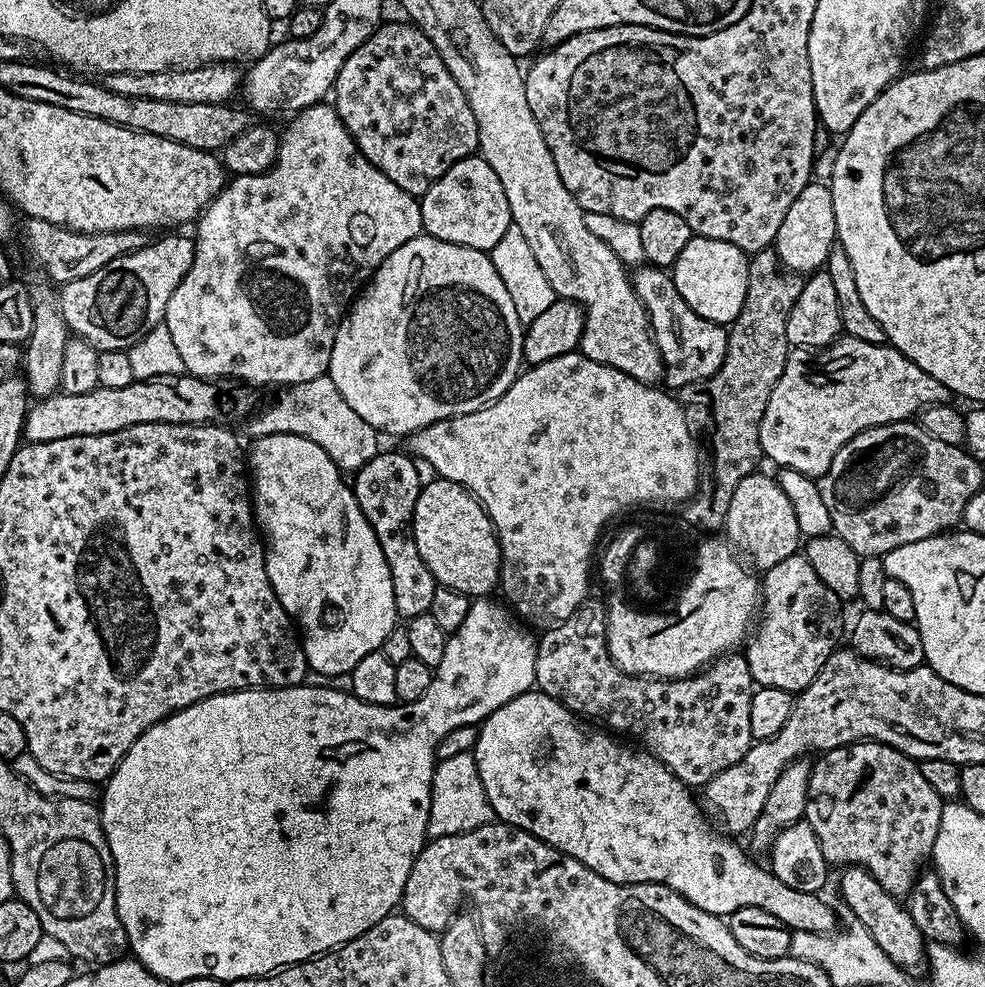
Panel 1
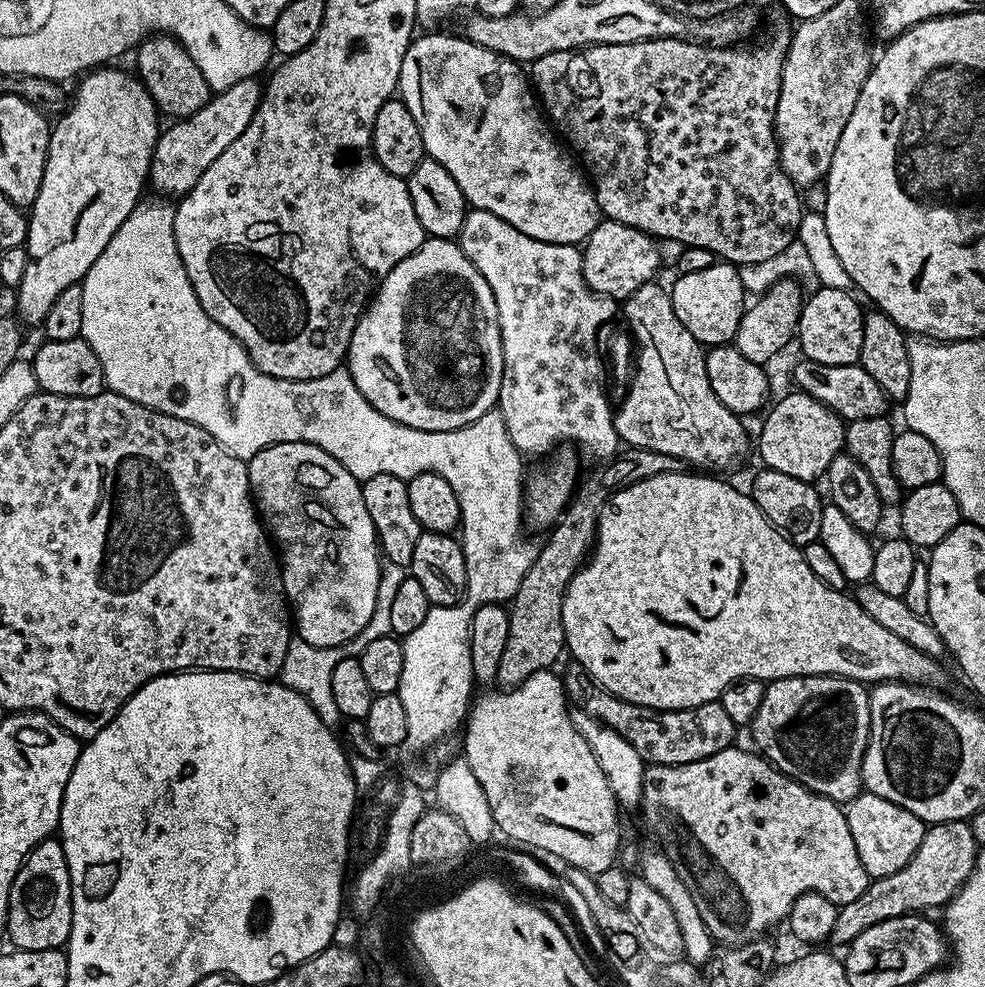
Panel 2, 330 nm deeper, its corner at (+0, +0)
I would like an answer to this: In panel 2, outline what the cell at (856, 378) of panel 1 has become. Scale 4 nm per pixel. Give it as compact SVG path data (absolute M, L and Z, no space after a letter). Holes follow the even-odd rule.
M792 390L792 393L789 396L784 396L772 409L769 407L767 409L768 417L764 420L764 425L760 428L760 456L764 459L762 462L764 468L773 468L778 470L782 474L790 474L790 478L798 478L799 480L806 480L809 482L816 482L816 479L823 477L825 472L828 471L828 467L834 460L835 456L842 452L844 448L844 429L846 427L845 421L840 419L840 415L837 412L831 412L829 408L826 407L822 402L818 402L814 398L810 398L806 393L799 390Z

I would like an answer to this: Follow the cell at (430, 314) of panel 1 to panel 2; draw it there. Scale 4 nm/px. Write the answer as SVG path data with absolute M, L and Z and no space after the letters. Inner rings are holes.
M428 238L424 245L414 254L402 258L390 274L386 274L380 287L369 299L367 308L360 316L360 320L354 326L354 334L350 338L348 355L346 357L348 373L354 378L354 386L362 390L366 402L374 406L386 418L390 418L396 424L404 424L414 430L423 432L449 432L455 428L461 428L467 424L473 424L482 414L493 411L497 407L502 386L502 374L504 373L504 359L502 358L502 334L498 326L498 302L494 302L494 290L490 290L490 282L478 274L478 266L466 258L466 254L460 249L459 243L452 238Z

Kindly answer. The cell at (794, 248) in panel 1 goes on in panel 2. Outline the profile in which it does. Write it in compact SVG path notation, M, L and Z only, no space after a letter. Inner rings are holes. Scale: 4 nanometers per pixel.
M782 279L774 282L756 300L747 305L736 331L734 347L750 362L771 365L770 362L787 346L793 343L800 327L800 312L804 308L805 297L800 296L801 285L795 279Z

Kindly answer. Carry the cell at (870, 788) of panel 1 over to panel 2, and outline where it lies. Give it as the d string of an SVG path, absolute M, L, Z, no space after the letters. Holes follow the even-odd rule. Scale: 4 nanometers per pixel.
M791 676L771 681L750 725L759 755L819 796L847 805L862 791L860 775L870 734L868 694L859 680L845 676Z

